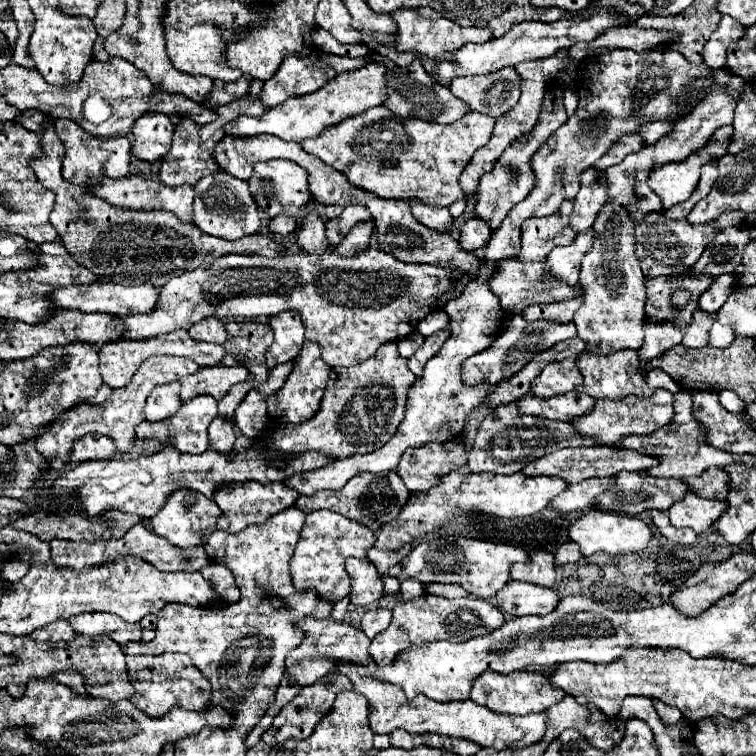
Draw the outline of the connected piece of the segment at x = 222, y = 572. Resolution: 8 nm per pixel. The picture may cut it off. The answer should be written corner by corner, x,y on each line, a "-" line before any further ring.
212,562
212,564
204,566
200,572
202,572
202,576
204,576
206,580
212,582
216,594
218,594
224,602
232,604
232,602
236,602
236,598
240,598
240,590
238,590
238,586
236,586
236,582
234,582
234,576
232,576
232,572
230,572
224,564
214,564
214,562

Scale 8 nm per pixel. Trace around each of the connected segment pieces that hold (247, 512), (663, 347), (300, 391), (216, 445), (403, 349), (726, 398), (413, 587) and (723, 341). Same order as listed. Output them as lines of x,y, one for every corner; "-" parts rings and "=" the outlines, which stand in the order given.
244,482
244,484
220,484
214,492
214,502
220,506
222,516
216,522
216,530
226,530
230,534
244,530
250,524
260,524
268,516
274,516
280,510
290,508
298,500
298,494
290,488
284,488
284,484
256,484
256,482
=
644,318
644,344
638,350
640,364
664,354
668,348
682,342
682,326
676,320
648,320
=
306,340
300,354
294,360
292,372
286,378
284,386
276,394
266,398
268,416
276,422
292,422
292,424
300,424
300,422
312,418
316,414
316,410
320,408
320,400
322,400
328,376
330,376
330,366
320,356
320,344
=
220,416
214,418
210,428
208,428
208,442
222,456
230,456
232,446
236,442
236,428
234,428
232,420
226,420
226,418
220,418
=
414,332
414,334
410,334
410,336
406,336
404,340
396,340
396,346
398,346
398,352
400,352
400,356
412,356
412,352
416,352
418,348
420,348
420,344
423,344
424,338
418,334
418,332
=
728,390
720,392
720,404
722,404
728,412
742,412
744,406
746,406
734,392
728,392
=
413,578
403,581
400,587
402,600
411,600
424,594
424,585
=
714,314
710,318
712,318
712,328
710,328
710,340
708,340
708,344
722,348
722,346
726,346
728,342
732,342
736,338
736,334
732,332
732,328
720,324

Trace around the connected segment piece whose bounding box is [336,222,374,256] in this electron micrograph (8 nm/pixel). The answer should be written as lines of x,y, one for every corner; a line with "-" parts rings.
368,222
368,224
358,224
358,228
352,228
352,232
348,232
348,236
344,238
342,244
338,244
338,252
342,256
346,254
352,254
352,252
360,252
360,250
366,250
368,244
370,244
370,234
374,230
374,222

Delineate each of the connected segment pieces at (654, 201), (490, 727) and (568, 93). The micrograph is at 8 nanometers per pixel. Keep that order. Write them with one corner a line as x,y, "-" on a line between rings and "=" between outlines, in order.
648,174
640,176
640,180
636,180
636,192
640,192
640,200
636,202
636,206
632,206
632,218
636,222
640,222
642,216
646,216
652,210
662,210
660,198
648,188
646,180
648,180
=
344,670
344,674
352,680
354,688
362,692
368,698
370,704
370,724
376,734
390,734
396,728
402,728
410,734
424,734
424,732
438,732
444,736
456,736
456,738
468,738
472,742
478,742
484,748
524,748
538,744
546,732
546,712
526,714
526,716
512,716
512,714
500,714
492,712
490,708
484,708
480,704
474,704
472,700
462,702
436,702
424,694
418,694
414,700
408,702
400,686
380,682
370,676
360,676
354,670
=
567,88
567,90
564,91
564,96
562,96
562,99
567,115
571,116
578,108
579,98
576,92

